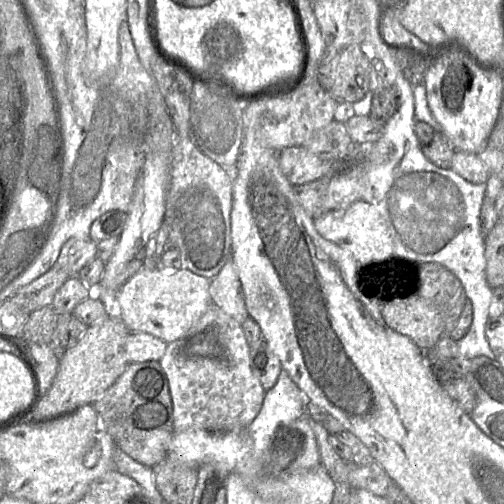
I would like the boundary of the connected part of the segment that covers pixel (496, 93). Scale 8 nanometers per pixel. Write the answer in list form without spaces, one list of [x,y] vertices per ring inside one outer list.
[[[456,46],[443,49],[436,61],[430,63],[424,85],[429,109],[455,151],[481,152],[499,115],[503,74],[481,67],[465,50]]]

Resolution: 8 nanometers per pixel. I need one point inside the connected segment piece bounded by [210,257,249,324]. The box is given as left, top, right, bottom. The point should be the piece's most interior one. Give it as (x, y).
(226, 292)

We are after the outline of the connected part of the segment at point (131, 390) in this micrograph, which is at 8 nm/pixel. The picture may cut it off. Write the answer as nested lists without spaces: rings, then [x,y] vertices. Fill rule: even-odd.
[[[159,361],[130,363],[115,383],[92,405],[116,446],[135,461],[154,468],[166,459],[174,432],[173,410],[167,377]]]

